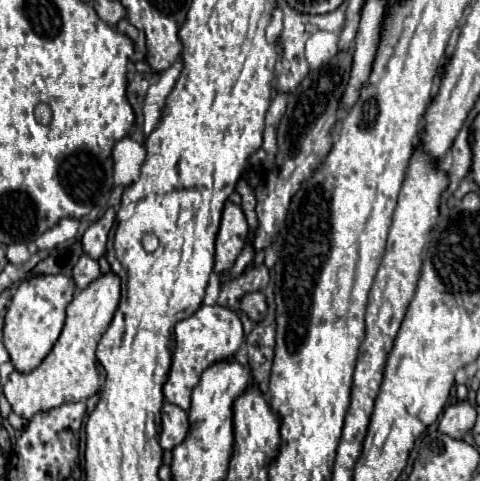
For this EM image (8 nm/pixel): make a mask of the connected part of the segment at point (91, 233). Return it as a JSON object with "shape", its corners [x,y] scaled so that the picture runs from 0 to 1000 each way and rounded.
{"shape":[[[223,432],[219,445],[181,474],[181,482],[169,495],[173,524],[190,532],[194,541],[206,541],[219,528],[219,507],[223,507],[223,486],[240,462],[240,437]]]}

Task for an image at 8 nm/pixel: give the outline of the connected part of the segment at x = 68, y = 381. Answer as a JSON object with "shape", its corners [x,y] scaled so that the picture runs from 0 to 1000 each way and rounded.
{"shape":[[[223,565],[210,570],[202,582],[194,582],[177,603],[156,607],[152,624],[140,636],[140,665],[131,690],[115,711],[110,728],[98,736],[98,744],[60,778],[23,773],[15,798],[6,802],[6,819],[15,823],[31,861],[60,873],[77,857],[98,857],[135,836],[181,832],[185,823],[206,815],[206,807],[219,794],[219,769],[215,761],[210,773],[202,765],[198,723],[215,690],[227,682],[235,653],[244,644],[248,586],[252,582],[240,565]]]}

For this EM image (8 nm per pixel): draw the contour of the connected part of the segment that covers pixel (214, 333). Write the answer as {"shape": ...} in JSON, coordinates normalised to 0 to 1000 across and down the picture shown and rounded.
{"shape":[[[419,636],[402,657],[369,669],[365,678],[365,736],[360,736],[360,757],[352,769],[352,786],[348,798],[340,802],[340,819],[348,827],[348,836],[381,848],[385,857],[394,852],[398,840],[398,815],[410,802],[419,778],[444,761],[448,753],[460,748],[481,748],[502,711],[506,711],[506,678],[502,665],[494,657],[494,649],[485,649],[481,640],[469,636]]]}

